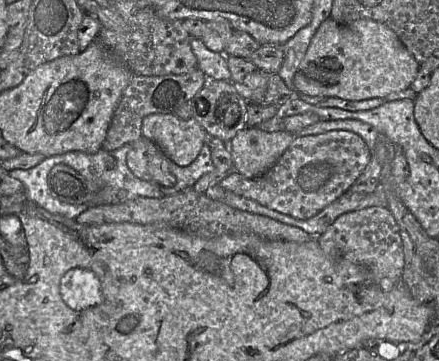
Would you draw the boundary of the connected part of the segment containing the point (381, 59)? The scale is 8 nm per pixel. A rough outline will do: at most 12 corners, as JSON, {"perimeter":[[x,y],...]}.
{"perimeter":[[329,17],[293,83],[352,101],[409,88],[419,65],[387,25]]}

